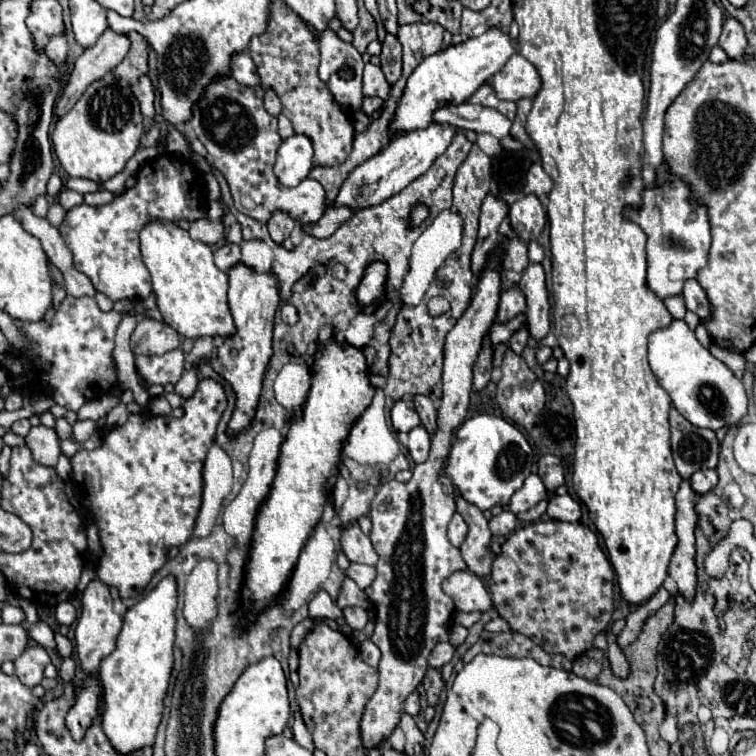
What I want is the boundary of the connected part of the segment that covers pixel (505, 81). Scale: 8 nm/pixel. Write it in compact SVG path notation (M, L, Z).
M515 53L507 65L493 75L493 89L499 99L519 101L523 97L533 97L541 89L541 79L537 69L519 53Z

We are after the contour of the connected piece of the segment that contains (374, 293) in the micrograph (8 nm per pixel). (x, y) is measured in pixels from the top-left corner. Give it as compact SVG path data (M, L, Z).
M371 263L365 271L365 277L361 279L361 285L357 289L357 299L361 305L369 307L379 299L379 295L385 289L385 277L387 277L387 267L385 263Z

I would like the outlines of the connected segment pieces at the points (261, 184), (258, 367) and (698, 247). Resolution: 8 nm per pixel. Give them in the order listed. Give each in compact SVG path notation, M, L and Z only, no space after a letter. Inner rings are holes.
M219 77L205 91L205 97L193 107L191 127L197 133L197 139L205 145L207 153L213 157L213 165L225 175L235 207L261 221L267 223L273 211L287 213L293 221L301 225L315 225L327 211L325 205L325 189L321 183L305 179L297 187L283 187L273 175L275 153L281 145L281 137L277 133L277 117L269 115L263 107L263 89L261 87L245 87L239 85L233 77ZM249 195L257 207L253 211L241 205L241 197Z
M243 263L235 265L229 271L229 309L235 319L235 335L231 337L215 337L213 351L207 357L209 365L231 385L235 391L235 411L227 425L229 435L237 435L249 427L253 415L257 411L259 393L263 385L263 373L273 355L271 339L273 339L273 317L279 307L279 289L275 287L277 279L273 273L255 273Z
M663 165L659 171L659 183L661 185L657 189L645 187L643 189L643 207L639 211L627 207L625 215L627 215L627 219L641 225L641 229L647 235L647 283L653 293L657 293L661 299L665 299L671 295L679 295L683 291L683 283L687 279L697 277L697 271L707 265L707 253L709 253L709 245L711 245L711 231L709 231L711 227L709 227L709 219L707 219L707 209L699 207L691 201L689 187L681 179L669 175L667 165Z

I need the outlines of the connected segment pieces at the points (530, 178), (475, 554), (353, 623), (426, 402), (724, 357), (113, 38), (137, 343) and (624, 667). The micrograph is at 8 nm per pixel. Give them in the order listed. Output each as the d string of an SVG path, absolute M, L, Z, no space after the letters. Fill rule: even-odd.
M531 165L529 173L527 173L527 185L523 187L523 193L533 193L533 195L541 197L541 195L549 195L551 187L553 187L553 181L543 171L543 167L541 165Z
M457 497L457 511L463 515L465 523L469 525L467 539L459 547L463 561L467 563L467 569L471 573L479 577L487 577L491 573L491 565L495 559L495 553L489 549L493 537L489 531L489 523L477 507L469 505L461 497Z
M347 607L343 609L343 617L345 617L345 623L357 631L361 631L367 623L367 613L363 607Z
M415 395L413 403L415 403L415 409L421 417L423 427L429 433L435 433L435 427L437 427L437 407L435 407L435 403L427 395Z
M711 345L711 353L713 353L715 359L719 359L721 363L725 363L725 365L733 371L733 375L737 375L737 379L743 379L743 375L745 375L745 365L747 365L747 361L745 361L743 355L735 353L735 351L721 349L721 347L717 347L717 345Z
M107 29L93 47L85 49L79 59L75 61L73 71L69 73L67 85L59 97L59 101L55 103L53 113L57 117L63 117L77 101L79 97L85 93L85 89L101 79L105 73L113 71L127 55L129 51L129 39L127 35L119 35L113 33L111 29Z
M143 317L131 335L131 351L135 355L163 355L177 347L177 331L173 331L173 327L163 321L155 321L149 317Z
M613 633L607 635L607 643L609 643L609 649L607 649L607 659L611 663L611 669L613 669L613 675L617 675L619 679L627 679L629 677L629 661L625 659L621 647L617 645L617 637Z

